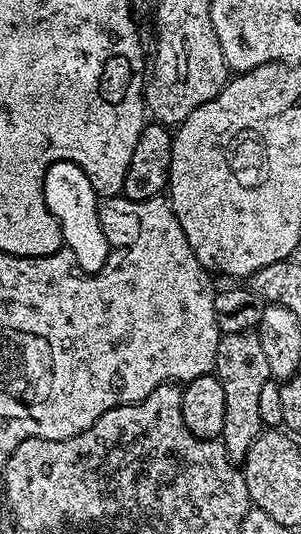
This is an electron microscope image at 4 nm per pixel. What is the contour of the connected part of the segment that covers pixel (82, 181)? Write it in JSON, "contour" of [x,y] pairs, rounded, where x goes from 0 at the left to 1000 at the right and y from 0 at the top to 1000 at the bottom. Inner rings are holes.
{"contour":[[[179,303],[153,318],[140,339],[140,365],[153,388],[179,403],[206,433],[213,461],[239,470],[256,498],[292,513],[316,513],[359,489],[369,459],[355,444],[355,429],[332,421],[329,371],[282,320],[249,303]]]}

